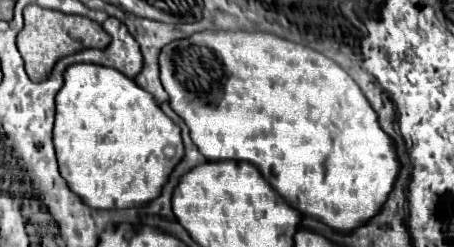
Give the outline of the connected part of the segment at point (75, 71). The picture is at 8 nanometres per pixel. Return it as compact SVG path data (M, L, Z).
M70 65L64 71L64 87L58 91L56 95L56 123L54 123L54 147L56 147L56 157L58 157L58 165L60 165L60 175L66 179L68 187L92 209L132 209L132 207L142 207L150 201L154 201L156 197L160 197L162 187L166 185L170 173L174 171L174 167L184 159L184 143L182 143L182 135L178 125L172 123L172 119L156 105L154 97L148 91L142 91L132 79L128 79L126 75L122 75L120 71L112 69L112 67L104 67L104 65Z

